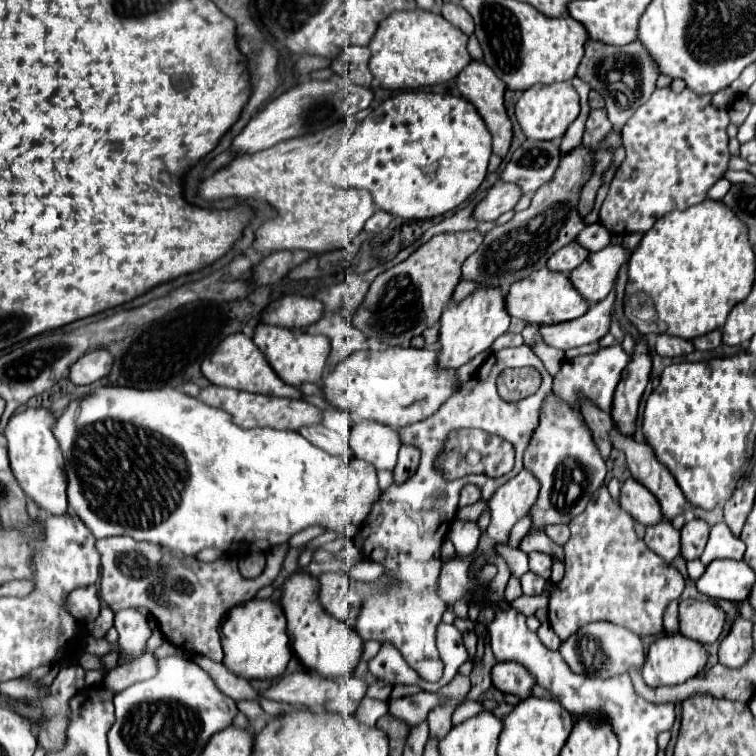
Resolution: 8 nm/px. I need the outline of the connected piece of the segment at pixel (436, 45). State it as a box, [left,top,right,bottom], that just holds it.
[369,10,469,90]

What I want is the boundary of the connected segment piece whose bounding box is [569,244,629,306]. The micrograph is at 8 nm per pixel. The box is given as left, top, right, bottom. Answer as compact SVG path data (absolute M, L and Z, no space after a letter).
M609 244L601 252L593 252L587 256L583 264L569 272L569 280L577 288L577 292L593 306L601 302L613 286L613 280L619 272L619 266L629 258L623 246Z

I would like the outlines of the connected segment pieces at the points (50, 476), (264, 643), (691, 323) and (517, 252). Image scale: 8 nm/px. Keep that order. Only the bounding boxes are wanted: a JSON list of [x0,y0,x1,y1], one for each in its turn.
[[5,408,67,514],[221,600,291,680],[625,200,755,340],[461,148,591,290]]

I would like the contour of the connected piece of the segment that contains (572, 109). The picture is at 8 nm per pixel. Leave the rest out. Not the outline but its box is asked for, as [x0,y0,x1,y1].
[515,82,579,140]

